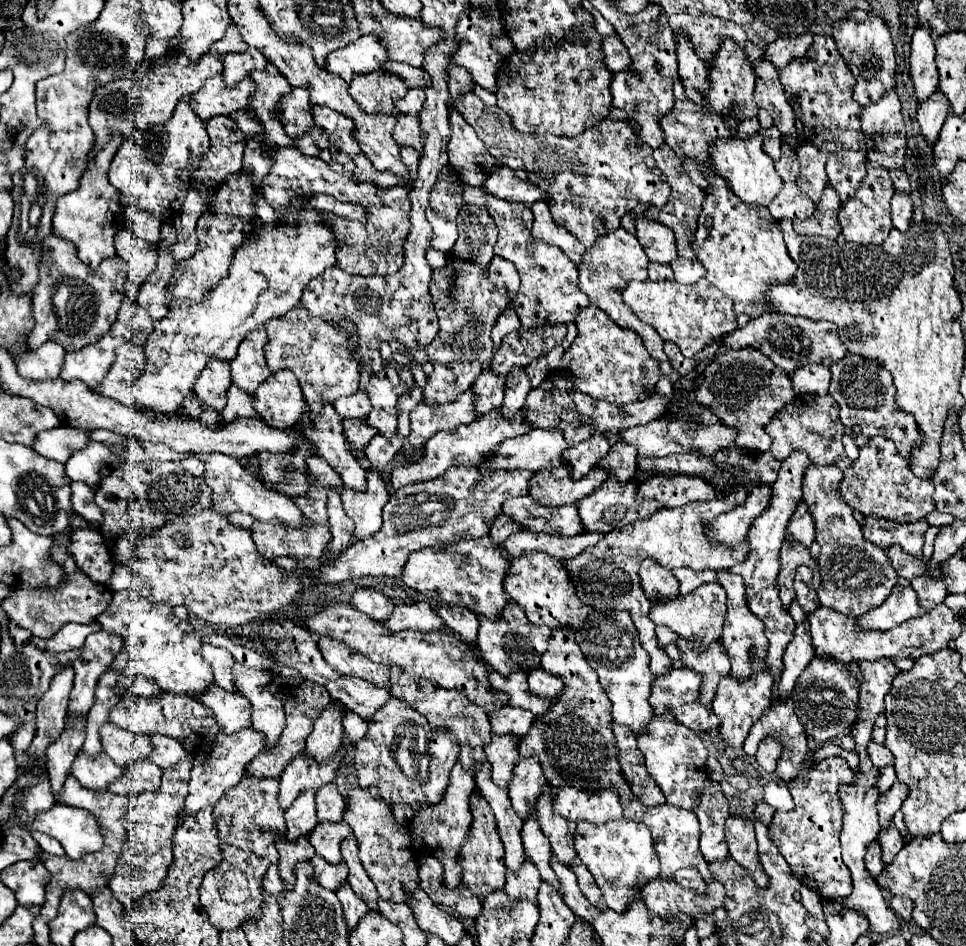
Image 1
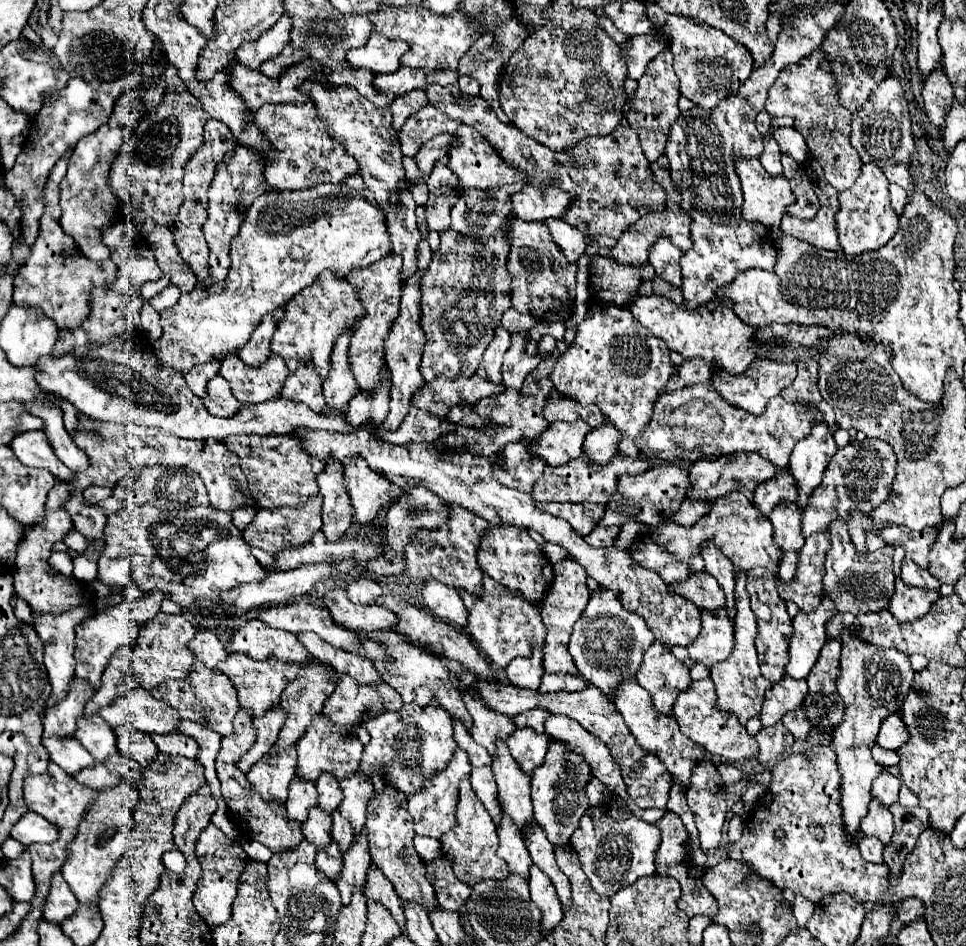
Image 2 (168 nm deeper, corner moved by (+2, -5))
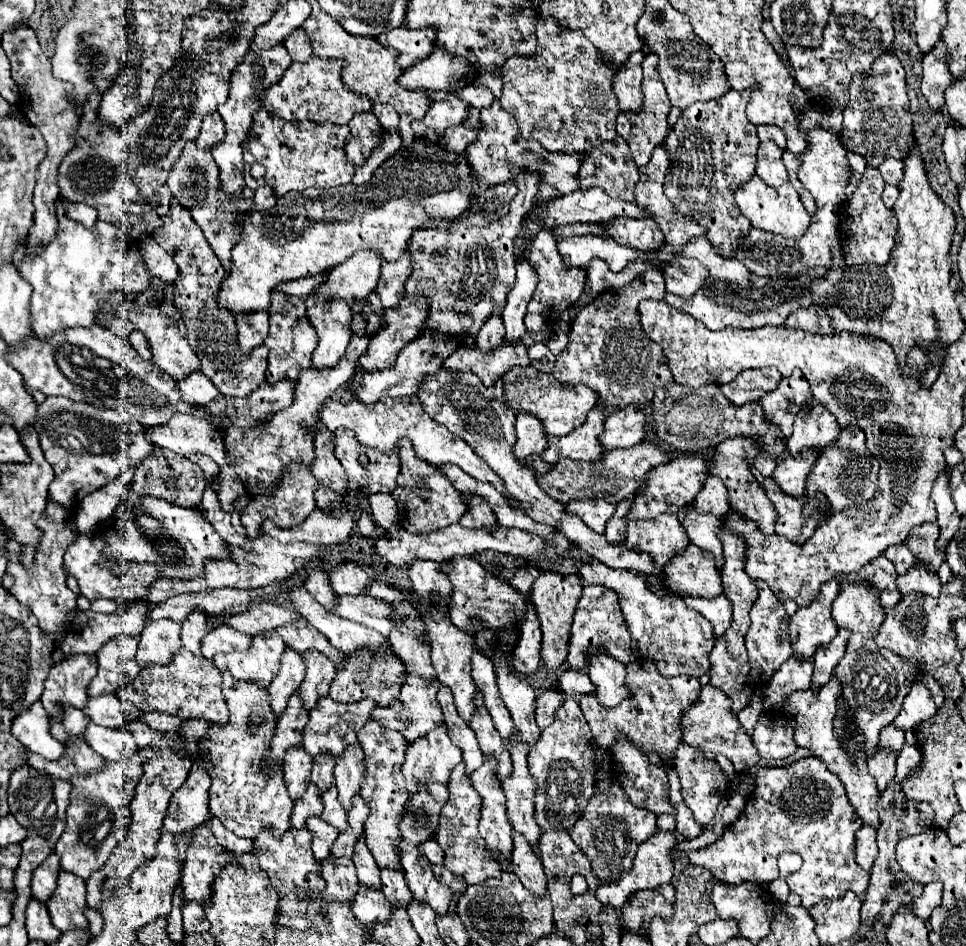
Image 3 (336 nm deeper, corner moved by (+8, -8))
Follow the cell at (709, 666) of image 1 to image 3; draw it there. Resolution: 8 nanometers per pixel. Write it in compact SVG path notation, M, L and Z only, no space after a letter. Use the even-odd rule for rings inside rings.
M686 596L684 602L692 610L700 612L712 624L716 638L724 636L724 630L730 626L730 620L732 620L732 604L728 604L724 596L716 596L712 600L700 600L694 596Z

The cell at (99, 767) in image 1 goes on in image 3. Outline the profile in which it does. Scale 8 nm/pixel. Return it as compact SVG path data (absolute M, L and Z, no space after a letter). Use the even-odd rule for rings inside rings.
M40 702L32 704L32 708L16 716L12 724L12 734L30 752L40 754L46 760L60 760L60 756L66 752L66 746L52 736L48 716L44 716L44 708Z

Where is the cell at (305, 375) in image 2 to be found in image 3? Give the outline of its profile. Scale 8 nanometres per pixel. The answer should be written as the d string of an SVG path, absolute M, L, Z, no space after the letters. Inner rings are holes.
M274 292L272 294L272 308L270 314L270 332L264 340L264 346L270 348L268 356L268 384L276 384L280 380L298 380L302 370L312 368L312 354L316 350L316 330L312 328L308 316L306 316L306 304L302 298L286 294L286 292Z

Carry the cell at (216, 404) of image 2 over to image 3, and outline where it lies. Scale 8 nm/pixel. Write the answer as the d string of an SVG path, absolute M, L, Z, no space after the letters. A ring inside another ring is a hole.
M200 372L188 376L184 382L178 382L178 390L182 394L182 400L188 404L210 404L212 400L216 400L218 396L222 396L218 392L218 388Z

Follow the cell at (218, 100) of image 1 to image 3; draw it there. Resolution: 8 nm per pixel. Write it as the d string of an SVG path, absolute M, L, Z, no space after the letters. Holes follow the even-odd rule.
M316 56L304 64L292 62L276 84L258 92L258 102L260 108L276 112L276 116L284 120L312 120L332 124L348 124L356 112L372 108L368 100L360 100L360 96L352 96L352 92L344 88L344 82L340 80L340 60L320 60Z

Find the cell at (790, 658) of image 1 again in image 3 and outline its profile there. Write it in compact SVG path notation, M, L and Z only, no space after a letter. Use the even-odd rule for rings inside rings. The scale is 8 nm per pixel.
M830 580L820 588L818 598L808 608L798 608L790 618L790 642L794 656L804 662L822 644L828 644L836 636L836 624L832 620L832 602L838 596L840 586Z

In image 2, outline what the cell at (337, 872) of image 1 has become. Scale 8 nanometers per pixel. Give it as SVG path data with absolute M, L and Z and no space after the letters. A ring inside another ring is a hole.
M332 839L330 845L326 849L320 849L316 855L316 865L322 873L326 873L328 879L336 879L338 871L342 869L342 857L340 857L340 849L338 843Z

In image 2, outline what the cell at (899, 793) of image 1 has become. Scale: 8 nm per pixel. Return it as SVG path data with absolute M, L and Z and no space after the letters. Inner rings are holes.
M886 769L884 773L878 775L878 779L874 779L872 785L872 797L880 799L884 805L892 805L898 801L898 789L900 789L900 779L890 775Z

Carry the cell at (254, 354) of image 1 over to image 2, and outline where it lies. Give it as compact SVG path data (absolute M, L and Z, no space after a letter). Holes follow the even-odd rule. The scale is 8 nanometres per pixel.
M266 315L258 329L252 333L250 341L238 351L238 357L246 365L260 365L270 355L270 337L274 335L274 315Z

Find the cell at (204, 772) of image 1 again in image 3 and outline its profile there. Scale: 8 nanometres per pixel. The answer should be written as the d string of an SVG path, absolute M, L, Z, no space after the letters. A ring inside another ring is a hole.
M284 652L284 660L280 664L280 672L276 674L276 680L272 680L268 692L270 692L270 708L276 718L284 714L284 708L288 706L290 696L300 688L300 680L304 678L304 664L300 660L298 652Z

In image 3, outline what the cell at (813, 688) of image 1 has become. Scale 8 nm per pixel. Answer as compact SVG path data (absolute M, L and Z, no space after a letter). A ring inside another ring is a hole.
M838 630L836 638L830 644L824 644L824 646L816 648L816 654L814 654L814 674L812 674L812 686L810 686L812 692L818 692L824 684L830 682L832 668L844 656L846 642L848 642L848 632Z

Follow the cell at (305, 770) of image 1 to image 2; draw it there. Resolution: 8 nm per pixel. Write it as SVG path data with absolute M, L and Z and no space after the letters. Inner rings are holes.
M320 713L318 717L314 717L312 725L306 729L306 733L298 741L296 749L298 749L296 775L300 779L304 779L304 781L316 781L322 771L334 773L338 779L348 777L350 773L358 771L364 745L360 743L358 733L356 733L354 727L342 727L342 729L338 729L336 725L330 725L330 721L326 721L324 713Z

